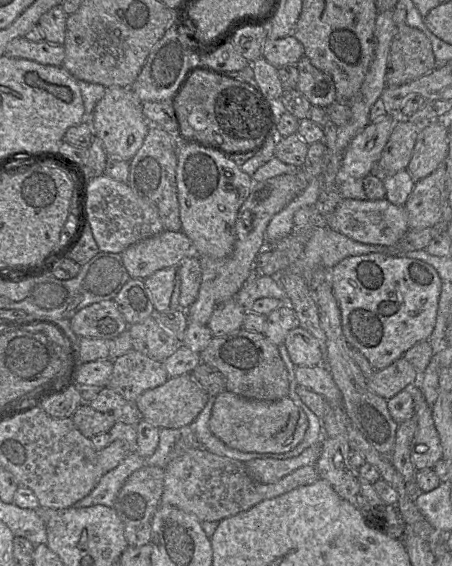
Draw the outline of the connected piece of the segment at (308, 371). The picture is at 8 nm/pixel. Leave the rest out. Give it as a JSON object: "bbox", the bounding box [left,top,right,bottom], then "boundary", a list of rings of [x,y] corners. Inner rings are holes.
{"bbox":[295,362,343,406],"boundary":[[[325,362],[313,367],[298,366],[295,370],[300,386],[323,396],[330,406],[343,406],[343,396]]]}

